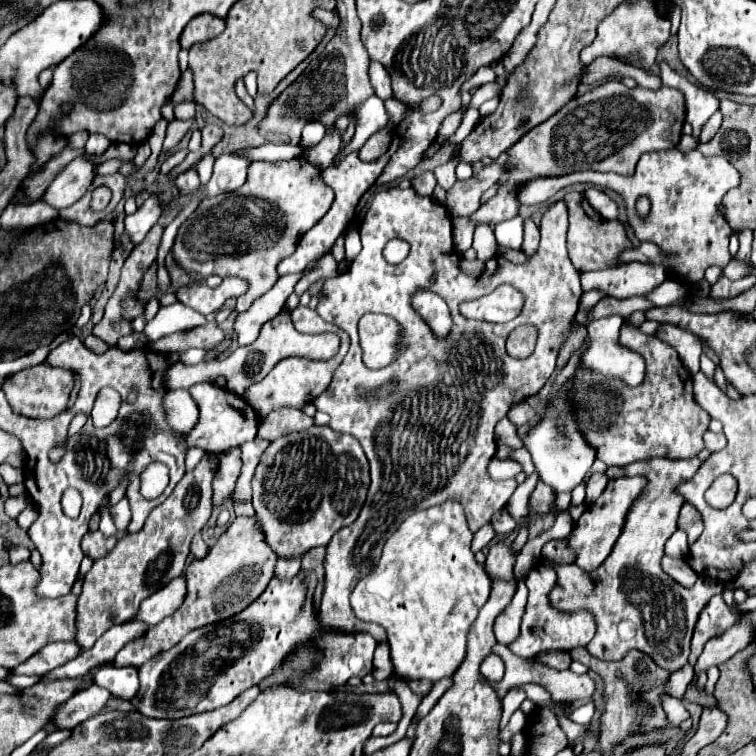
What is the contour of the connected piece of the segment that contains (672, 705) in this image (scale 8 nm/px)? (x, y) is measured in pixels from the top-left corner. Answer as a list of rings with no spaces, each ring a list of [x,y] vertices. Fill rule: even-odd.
[[[664,695],[663,709],[666,712],[667,719],[672,727],[678,727],[680,724],[690,717],[690,713],[683,709],[683,705],[679,699]]]

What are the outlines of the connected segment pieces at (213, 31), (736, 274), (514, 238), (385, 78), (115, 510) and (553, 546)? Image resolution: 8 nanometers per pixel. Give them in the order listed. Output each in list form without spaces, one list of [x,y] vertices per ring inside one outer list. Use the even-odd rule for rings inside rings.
[[[203,13],[199,17],[193,17],[187,23],[187,27],[183,29],[183,33],[181,33],[181,47],[189,49],[195,43],[203,43],[203,41],[209,41],[209,39],[215,39],[217,35],[223,33],[223,29],[225,29],[225,21],[215,17],[215,15]]]
[[[731,261],[731,263],[729,263],[725,269],[723,269],[723,273],[735,281],[735,279],[741,279],[741,277],[749,275],[749,267],[747,267],[745,263],[739,263],[739,261]]]
[[[513,217],[509,221],[501,221],[497,227],[493,227],[493,233],[495,233],[497,245],[519,249],[523,243],[523,219]]]
[[[371,61],[369,65],[369,79],[371,79],[371,87],[375,91],[375,95],[379,99],[389,99],[391,97],[391,77],[387,73],[387,69],[377,63],[377,61]]]
[[[123,497],[117,505],[113,505],[113,507],[111,507],[111,517],[113,517],[113,521],[115,521],[117,531],[123,535],[123,533],[125,533],[125,529],[127,529],[127,525],[129,525],[129,521],[131,521],[129,503],[127,503],[127,499],[125,499],[125,497]]]
[[[565,539],[548,541],[542,548],[542,555],[557,565],[570,564],[575,561],[575,553],[567,547]]]

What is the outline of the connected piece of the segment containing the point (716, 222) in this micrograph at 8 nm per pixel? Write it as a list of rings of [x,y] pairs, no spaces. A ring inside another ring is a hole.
[[[679,149],[645,153],[639,159],[633,177],[595,171],[579,171],[549,179],[545,177],[527,185],[527,189],[519,193],[519,201],[523,205],[539,205],[549,201],[559,189],[576,183],[607,187],[619,193],[625,201],[627,223],[633,227],[635,237],[639,241],[655,243],[661,251],[665,251],[669,255],[671,267],[675,267],[683,283],[699,283],[707,267],[725,267],[731,261],[727,245],[733,229],[719,213],[719,203],[729,189],[739,185],[739,173],[725,157],[705,157],[697,149],[689,153],[683,153]],[[641,195],[647,195],[651,201],[651,213],[643,221],[639,221],[633,213],[633,205]]]

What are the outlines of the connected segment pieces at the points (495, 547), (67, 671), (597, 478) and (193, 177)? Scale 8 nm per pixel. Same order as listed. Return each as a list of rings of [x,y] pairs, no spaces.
[[[495,541],[489,549],[485,567],[491,573],[491,577],[513,577],[513,565],[515,565],[515,551],[505,541]]]
[[[139,619],[123,625],[115,625],[115,629],[109,629],[107,633],[103,633],[87,653],[81,653],[77,659],[69,661],[67,665],[47,673],[45,681],[55,681],[63,677],[83,677],[95,667],[113,663],[117,651],[121,651],[129,641],[139,639],[143,633],[147,633],[147,629],[149,629],[147,623]]]
[[[595,473],[589,483],[587,483],[587,503],[599,499],[599,493],[603,493],[603,485],[607,485],[607,477],[601,475],[601,473]]]
[[[191,167],[191,169],[187,169],[185,173],[181,173],[175,181],[175,187],[179,189],[179,193],[181,195],[187,195],[187,193],[193,193],[195,189],[197,189],[197,185],[199,185],[199,177],[197,177],[197,171]]]

